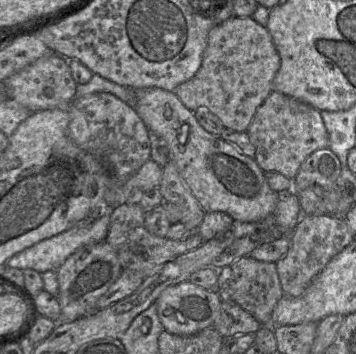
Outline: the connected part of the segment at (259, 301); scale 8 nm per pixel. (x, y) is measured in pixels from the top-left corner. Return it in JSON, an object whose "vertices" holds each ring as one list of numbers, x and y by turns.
{"vertices":[[249,255,218,270,217,293,222,301,233,302,250,313,262,326,271,326,272,312,283,297,276,263,258,261]]}

